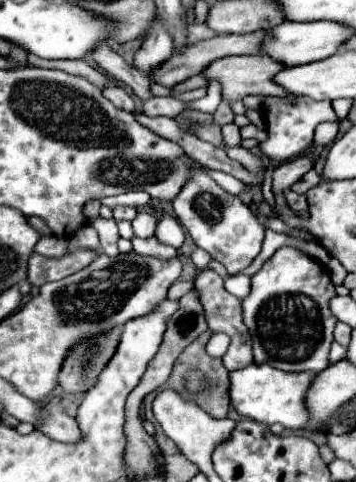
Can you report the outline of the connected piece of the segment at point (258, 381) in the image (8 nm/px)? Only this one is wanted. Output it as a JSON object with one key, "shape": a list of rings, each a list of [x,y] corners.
{"shape":[[[251,364],[247,368],[231,372],[229,378],[231,378],[229,396],[239,416],[263,424],[279,422],[281,426],[291,430],[307,426],[309,412],[305,406],[305,392],[313,380],[313,372],[283,372],[269,364]]]}

